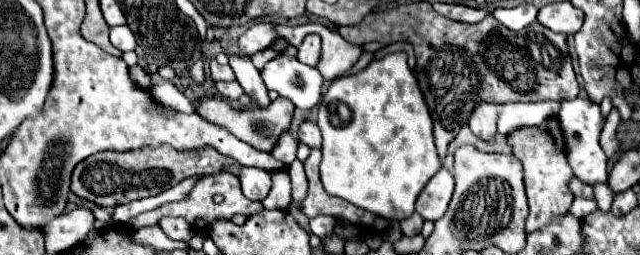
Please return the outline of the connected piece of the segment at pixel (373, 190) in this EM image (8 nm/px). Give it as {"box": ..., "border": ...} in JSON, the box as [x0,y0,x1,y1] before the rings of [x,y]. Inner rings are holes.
{"box":[317,51,441,221],"border":[[[405,51],[387,53],[385,57],[371,61],[363,71],[355,75],[341,75],[333,79],[329,91],[321,99],[317,125],[323,133],[321,181],[325,191],[389,221],[401,221],[415,211],[417,195],[441,167],[441,159],[433,143],[431,113],[415,75],[407,67]],[[345,107],[351,113],[349,121],[343,121]]]}

